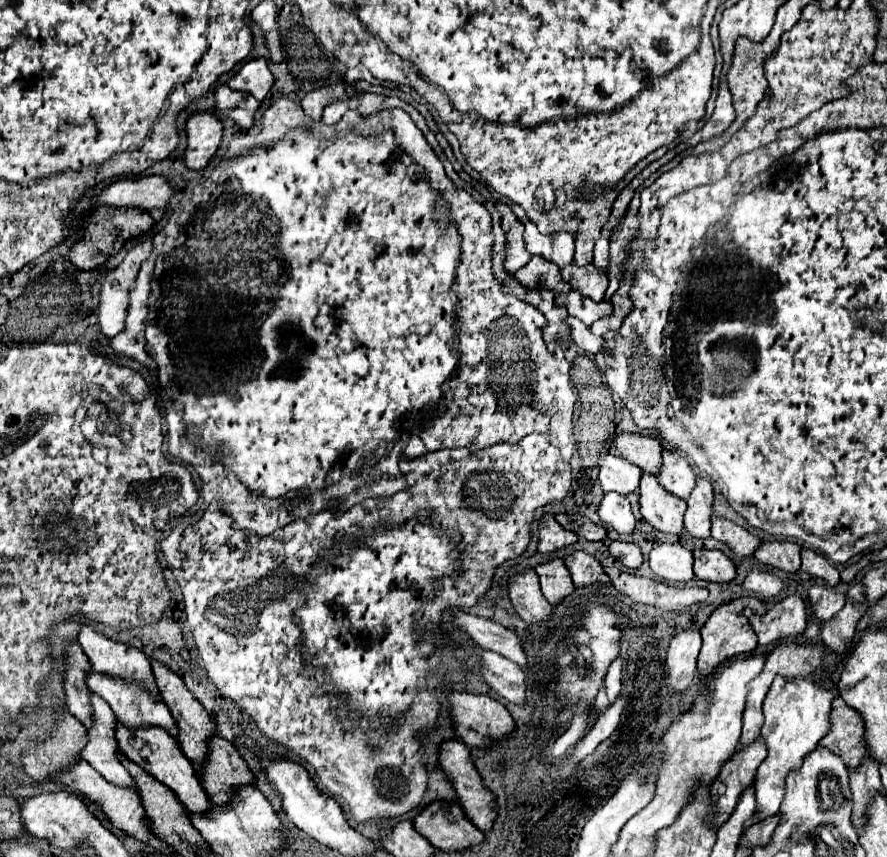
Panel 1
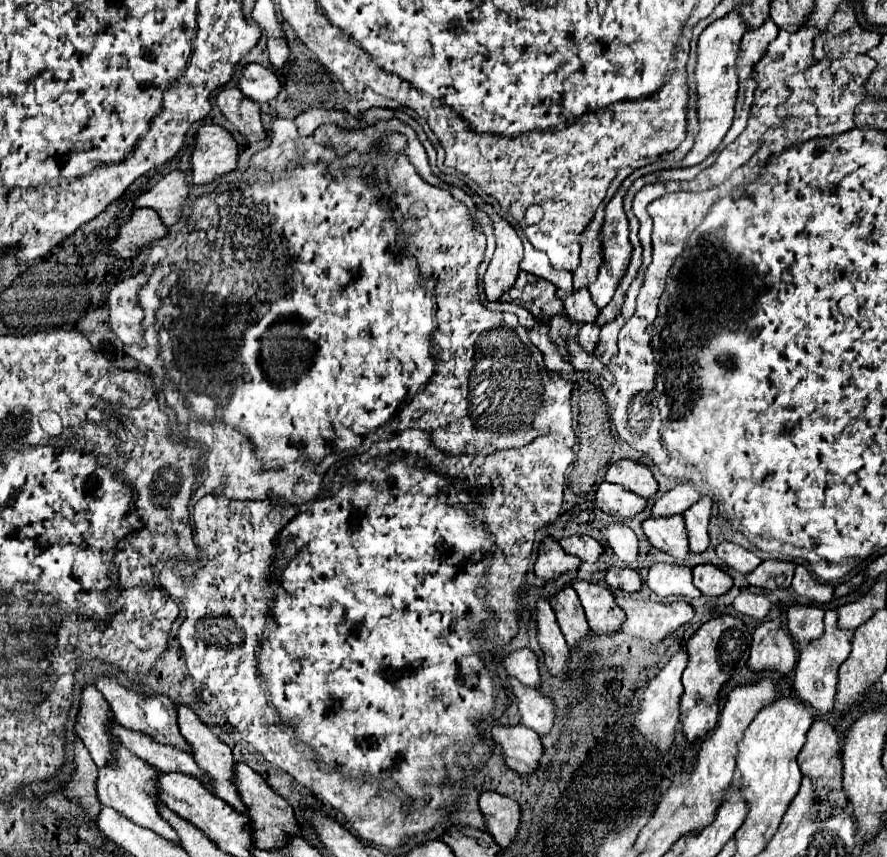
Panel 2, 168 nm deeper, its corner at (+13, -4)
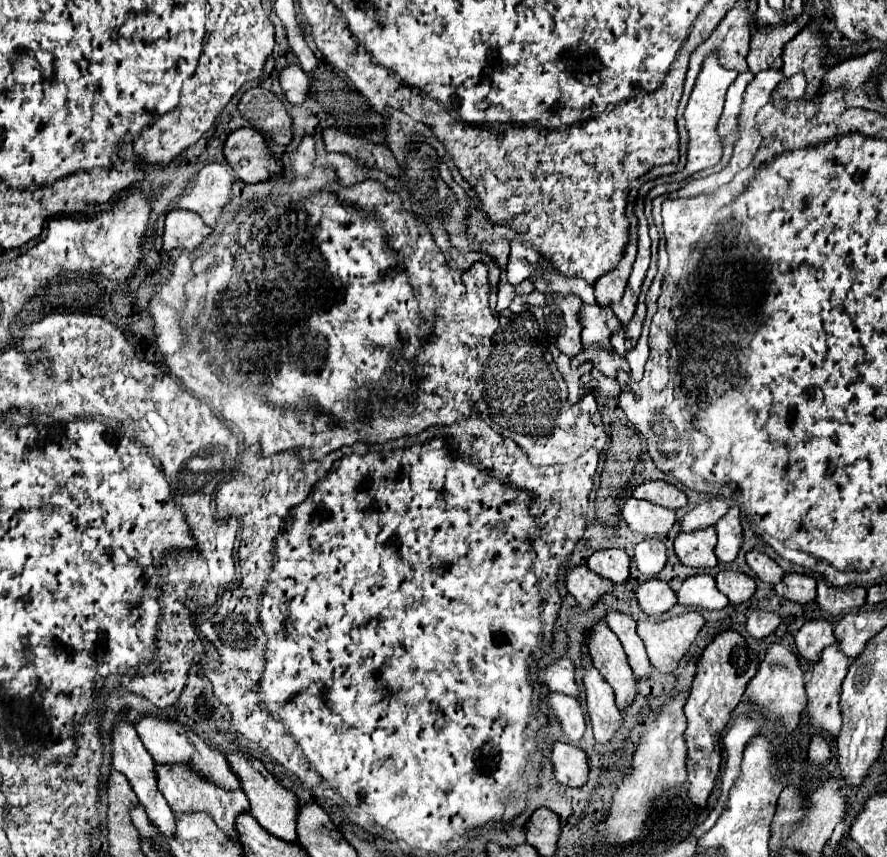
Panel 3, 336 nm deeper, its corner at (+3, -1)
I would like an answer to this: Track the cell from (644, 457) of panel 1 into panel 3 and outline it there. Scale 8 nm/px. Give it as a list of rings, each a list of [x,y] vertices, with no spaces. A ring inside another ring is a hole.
[[[648,481],[644,485],[638,485],[634,489],[636,499],[646,499],[650,503],[656,503],[660,507],[678,511],[688,505],[688,499],[682,491],[678,491],[674,485],[664,483],[664,481]]]

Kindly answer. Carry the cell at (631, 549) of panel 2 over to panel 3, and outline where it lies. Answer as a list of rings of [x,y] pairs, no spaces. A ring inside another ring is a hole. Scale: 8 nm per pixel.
[[[656,537],[644,539],[634,549],[634,561],[636,561],[638,571],[644,577],[654,579],[664,569],[666,561],[668,561],[668,551],[660,539],[656,539]]]

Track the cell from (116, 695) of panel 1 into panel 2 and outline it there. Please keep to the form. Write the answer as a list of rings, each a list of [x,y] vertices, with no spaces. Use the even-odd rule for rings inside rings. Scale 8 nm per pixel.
[[[110,722],[110,730],[122,740],[122,744],[132,754],[136,754],[144,762],[160,768],[162,772],[182,772],[182,774],[190,774],[194,778],[202,778],[202,774],[198,774],[198,766],[194,766],[194,760],[190,758],[188,752],[184,752],[172,744],[160,744],[154,738],[150,738],[148,734],[128,730],[128,728],[120,726],[118,722]]]

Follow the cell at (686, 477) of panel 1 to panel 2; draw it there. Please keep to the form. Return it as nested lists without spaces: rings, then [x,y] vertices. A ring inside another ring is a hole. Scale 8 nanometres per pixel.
[[[678,482],[674,488],[666,490],[660,498],[652,504],[654,516],[670,516],[670,514],[682,514],[690,502],[698,500],[698,490],[692,482]]]

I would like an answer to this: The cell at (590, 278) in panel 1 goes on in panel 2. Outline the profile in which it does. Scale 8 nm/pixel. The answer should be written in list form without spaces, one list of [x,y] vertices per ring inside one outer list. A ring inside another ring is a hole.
[[[588,288],[582,290],[572,290],[572,292],[562,292],[558,290],[558,298],[564,302],[566,314],[574,322],[594,322],[598,316],[598,308],[588,292]]]

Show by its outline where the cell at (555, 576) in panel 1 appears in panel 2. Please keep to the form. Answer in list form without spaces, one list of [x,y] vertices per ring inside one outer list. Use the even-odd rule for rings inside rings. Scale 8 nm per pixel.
[[[564,586],[554,596],[550,596],[550,606],[556,614],[556,622],[568,640],[568,644],[576,644],[588,636],[588,622],[584,616],[584,610],[578,602],[576,592],[572,586]]]

